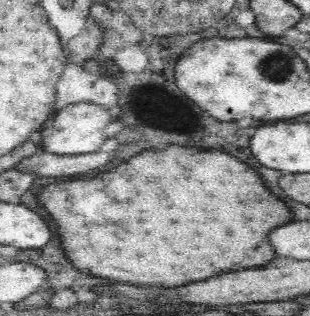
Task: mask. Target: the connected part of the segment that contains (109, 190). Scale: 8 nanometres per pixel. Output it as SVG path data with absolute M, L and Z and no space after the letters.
M171 144L165 150L157 150L157 148L149 148L143 150L135 156L131 156L129 160L121 162L119 166L115 166L113 170L107 170L95 178L81 178L81 180L73 180L73 182L61 182L61 184L49 184L45 188L39 188L35 194L37 202L43 206L43 210L49 212L51 220L57 224L57 234L61 240L61 248L63 254L73 262L73 266L77 270L89 270L93 274L103 274L103 278L111 278L111 280L121 280L121 282L129 282L129 284L139 284L139 286L181 286L185 282L195 282L195 280L203 280L209 278L213 274L219 272L229 272L229 270L239 270L245 266L253 266L253 264L266 265L275 255L276 252L271 248L271 244L267 242L267 232L271 228L277 228L281 224L286 224L292 220L290 218L290 210L280 199L277 200L265 186L261 176L245 166L243 162L239 162L237 158L223 154L219 150L209 150L209 152L199 152L197 148L187 148L187 146L175 146Z

